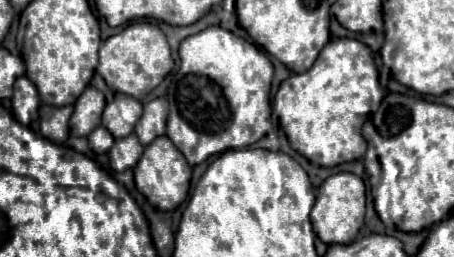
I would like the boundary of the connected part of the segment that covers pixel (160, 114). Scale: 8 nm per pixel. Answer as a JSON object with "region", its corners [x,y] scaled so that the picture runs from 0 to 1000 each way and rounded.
{"region":[[[344,381],[317,405],[317,444],[300,482],[300,529],[317,568],[326,568],[339,537],[366,521],[366,459],[370,459],[366,381]]]}

